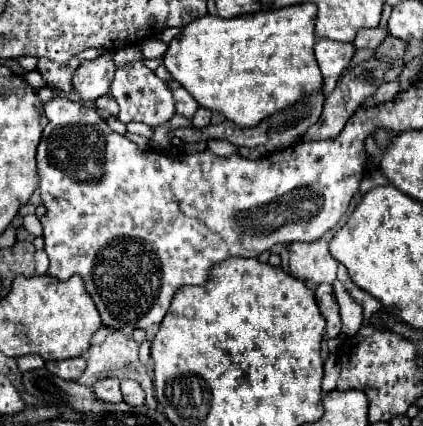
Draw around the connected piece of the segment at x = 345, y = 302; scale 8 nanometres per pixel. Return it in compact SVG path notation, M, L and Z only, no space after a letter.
M339 280L333 282L333 292L335 292L335 298L339 302L342 321L341 334L343 336L355 336L363 324L363 306L357 304L349 296L349 292L345 290L345 286Z

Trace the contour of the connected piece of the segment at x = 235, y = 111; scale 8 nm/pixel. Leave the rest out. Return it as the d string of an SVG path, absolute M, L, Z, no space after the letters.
M315 4L287 6L283 10L243 14L235 18L215 18L207 14L181 28L181 32L167 46L163 64L171 76L197 100L199 106L221 112L231 122L251 128L251 124L259 124L259 120L271 116L271 112L279 112L279 108L287 108L287 104L301 100L303 94L321 88L323 76L313 56L315 18Z

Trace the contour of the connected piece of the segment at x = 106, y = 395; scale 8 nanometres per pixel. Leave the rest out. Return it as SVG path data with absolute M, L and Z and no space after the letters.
M117 378L99 380L99 384L95 384L91 390L99 402L121 402L121 390Z

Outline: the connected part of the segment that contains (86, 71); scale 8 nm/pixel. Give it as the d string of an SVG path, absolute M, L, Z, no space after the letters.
M105 54L77 68L73 76L73 88L81 94L83 100L95 100L109 92L113 78L115 78L115 64L111 56Z

